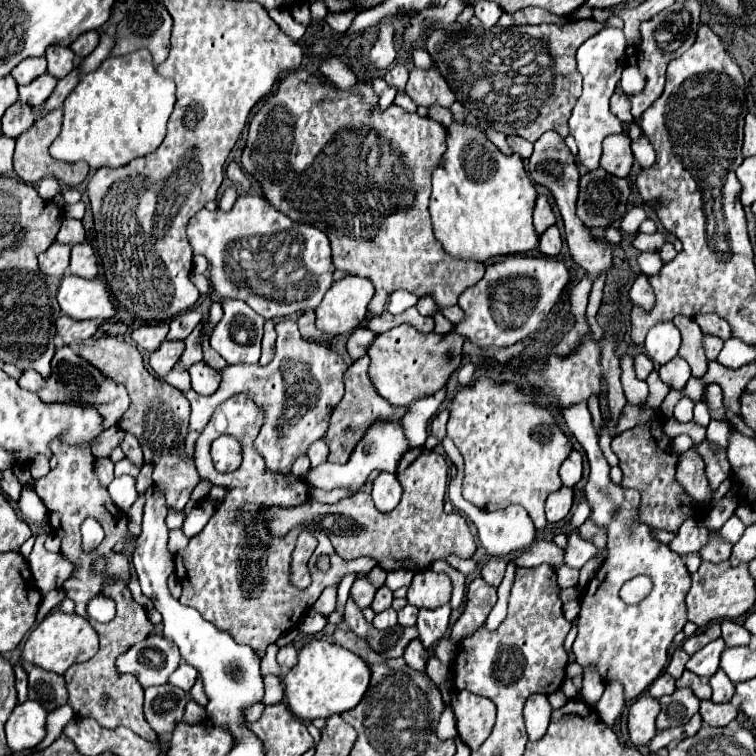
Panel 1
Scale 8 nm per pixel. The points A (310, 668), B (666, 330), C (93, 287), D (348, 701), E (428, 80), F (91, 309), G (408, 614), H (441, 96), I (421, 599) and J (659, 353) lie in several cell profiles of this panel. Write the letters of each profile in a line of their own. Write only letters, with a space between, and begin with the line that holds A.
A D
B J
C F
E H
G
I

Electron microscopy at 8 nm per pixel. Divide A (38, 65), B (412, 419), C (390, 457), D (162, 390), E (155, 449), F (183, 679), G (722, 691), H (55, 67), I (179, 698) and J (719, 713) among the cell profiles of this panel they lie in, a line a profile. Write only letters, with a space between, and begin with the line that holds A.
A
B
C
D E
F
G
H
I
J

